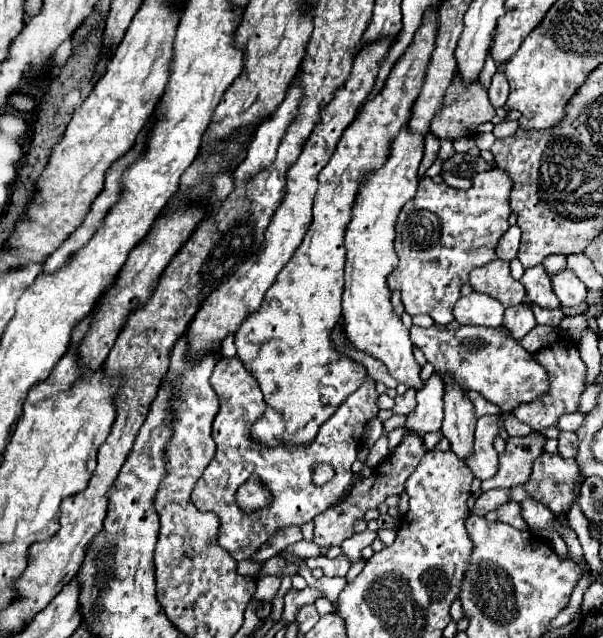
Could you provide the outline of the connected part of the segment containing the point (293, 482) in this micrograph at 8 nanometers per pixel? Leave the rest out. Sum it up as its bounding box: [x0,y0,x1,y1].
[191,358,377,562]

